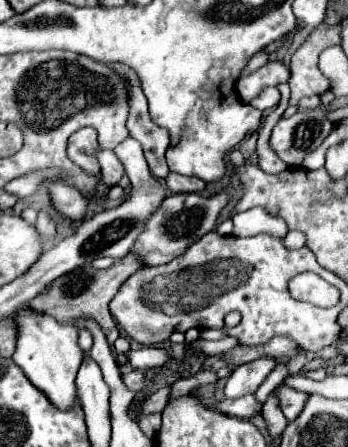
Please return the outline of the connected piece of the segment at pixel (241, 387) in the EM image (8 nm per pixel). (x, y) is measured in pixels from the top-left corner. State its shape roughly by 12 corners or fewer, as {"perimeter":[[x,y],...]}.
{"perimeter":[[273,358],[237,366],[227,380],[225,396],[257,392],[277,362]]}

